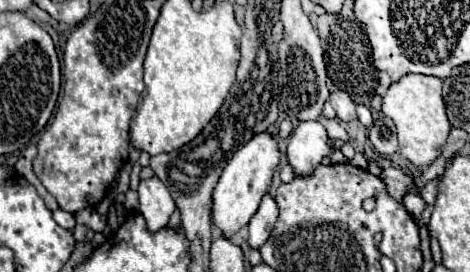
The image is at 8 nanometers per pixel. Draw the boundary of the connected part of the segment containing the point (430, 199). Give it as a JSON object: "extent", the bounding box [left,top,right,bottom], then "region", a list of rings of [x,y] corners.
{"extent":[422,175,442,205],"region":[[[438,175],[434,181],[430,181],[430,183],[426,183],[426,185],[424,185],[424,189],[422,189],[422,197],[424,197],[424,201],[426,201],[428,205],[432,205],[432,203],[436,201],[440,181],[442,181],[442,175]]]}

